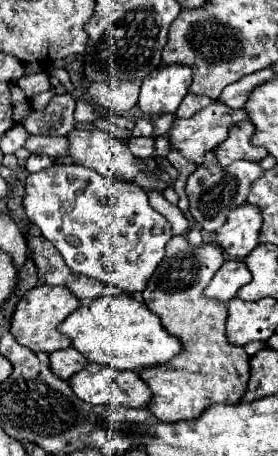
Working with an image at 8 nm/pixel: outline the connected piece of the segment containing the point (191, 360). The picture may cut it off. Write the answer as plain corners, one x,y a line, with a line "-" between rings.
173,236
165,248
161,264
143,290
143,302
149,310
161,318
167,332
179,336
185,344
183,354
167,362
163,368
155,366
141,372
141,378
153,392
149,410
167,424
195,420
213,402
239,404
247,392
249,356
243,348
227,340
227,304
219,304
217,300
207,300
207,296
203,296
203,288
211,282
223,262
225,256
219,252
215,242
193,246
185,236

